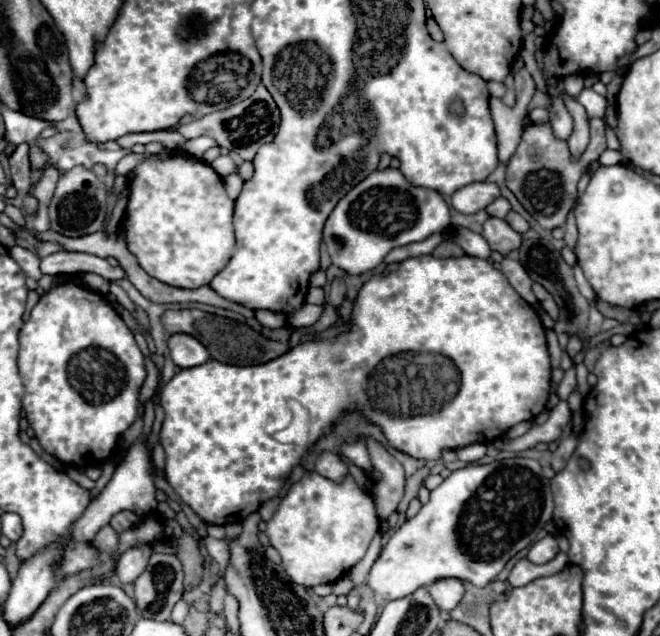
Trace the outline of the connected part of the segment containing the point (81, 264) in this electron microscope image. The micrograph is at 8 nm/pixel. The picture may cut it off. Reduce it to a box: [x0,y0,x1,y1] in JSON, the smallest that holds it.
[40,250,124,282]

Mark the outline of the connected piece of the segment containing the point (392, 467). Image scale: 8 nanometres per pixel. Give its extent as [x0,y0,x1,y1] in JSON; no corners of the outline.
[368,442,406,520]

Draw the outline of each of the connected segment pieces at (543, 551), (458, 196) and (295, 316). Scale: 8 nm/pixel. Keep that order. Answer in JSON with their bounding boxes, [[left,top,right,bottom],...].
[[528,536,558,564],[452,182,500,214],[288,304,322,326]]

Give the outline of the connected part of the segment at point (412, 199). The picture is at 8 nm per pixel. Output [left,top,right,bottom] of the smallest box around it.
[324,170,450,274]

